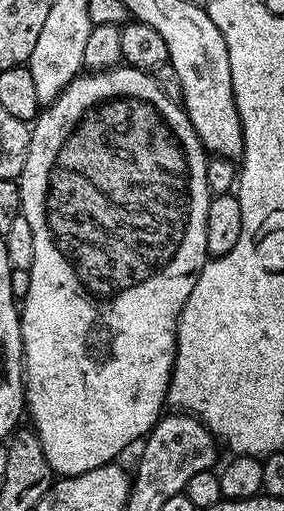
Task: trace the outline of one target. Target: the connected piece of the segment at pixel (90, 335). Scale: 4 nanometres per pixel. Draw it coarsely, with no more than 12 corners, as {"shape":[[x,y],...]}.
{"shape":[[148,71],[17,179],[23,396],[59,476],[165,410],[213,195]]}

